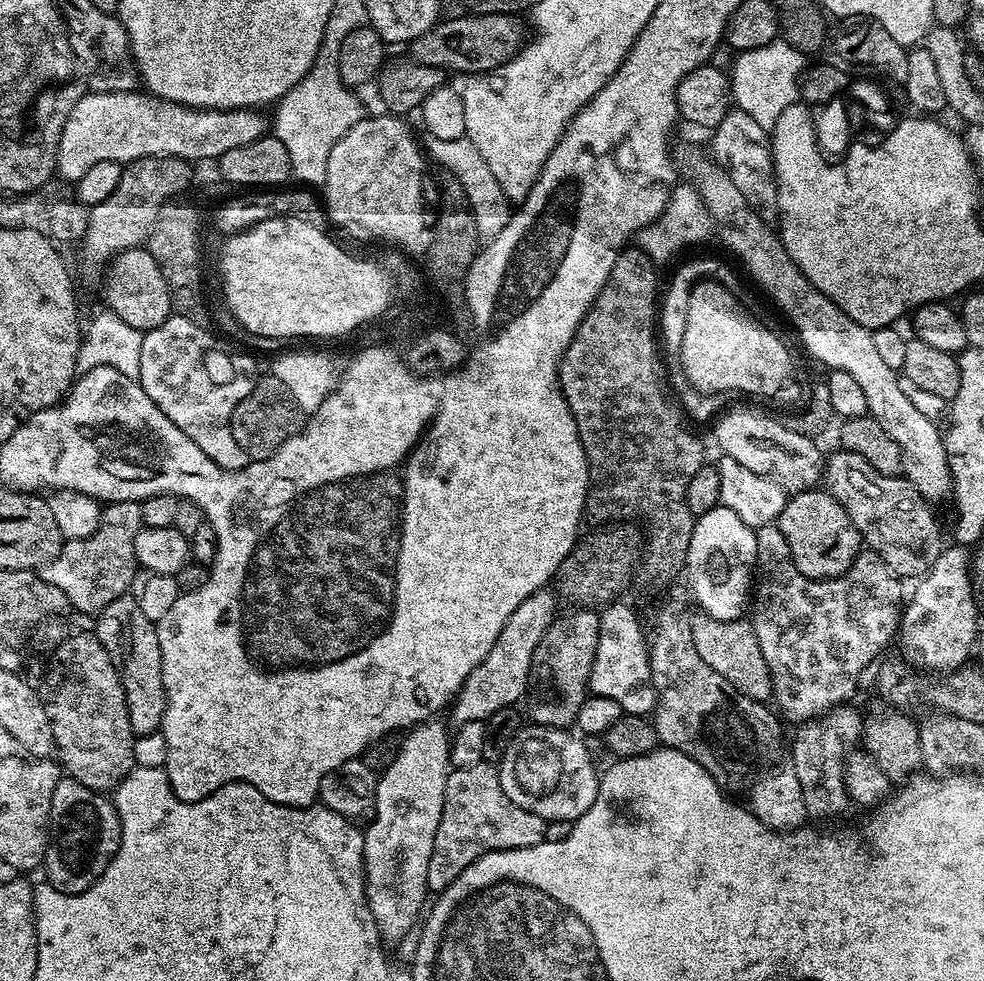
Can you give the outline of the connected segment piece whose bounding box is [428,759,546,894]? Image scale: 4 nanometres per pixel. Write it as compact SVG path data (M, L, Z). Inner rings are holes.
M484 759L474 766L452 768L446 782L446 794L442 806L442 822L438 822L438 834L434 834L434 850L430 854L428 871L429 893L444 891L466 866L488 852L501 852L515 848L529 848L546 838L546 821L530 810L522 810L502 790L497 765Z

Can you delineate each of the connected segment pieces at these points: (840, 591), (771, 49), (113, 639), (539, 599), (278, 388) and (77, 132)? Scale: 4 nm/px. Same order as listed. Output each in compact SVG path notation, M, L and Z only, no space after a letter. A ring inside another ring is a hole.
M776 523L757 528L755 533L758 583L750 604L750 623L758 638L758 646L762 646L762 658L766 658L766 666L772 675L772 700L775 707L785 717L788 715L793 725L799 726L805 720L814 720L851 701L848 699L858 689L862 670L876 664L881 653L889 647L887 644L891 640L893 642L902 615L902 580L889 570L877 552L871 550L861 551L854 570L849 571L843 579L811 580L794 566L782 538L782 530Z
M783 38L772 40L766 46L758 46L749 52L741 52L730 67L732 102L741 108L758 126L770 130L778 122L778 114L786 106L800 100L800 78L806 67L805 53Z
M125 594L114 602L110 602L110 606L103 608L95 620L94 633L101 640L102 646L105 647L121 678L122 690L125 691L126 710L129 711L130 726L134 736L142 738L142 736L152 736L155 732L157 735L164 723L164 712L168 708L168 699L162 682L162 650L158 646L155 623L150 618L146 618L146 614L142 614L138 602L134 602L134 598L130 594Z
M545 586L530 594L506 618L506 626L502 626L502 634L490 646L490 654L479 666L466 678L466 682L460 685L459 692L454 697L451 705L451 723L459 726L466 722L483 720L487 722L500 708L510 708L519 705L519 700L525 699L530 685L530 662L534 658L534 646L542 642L542 634L552 625L558 615L558 596L551 587Z
M271 374L261 375L254 390L250 390L250 394L246 394L246 398L242 398L234 406L232 415L234 442L238 442L242 450L246 450L249 461L270 458L270 454L274 454L274 450L278 450L282 442L295 436L301 427L302 413L298 402L290 398L290 390L286 390L286 386Z
M89 91L80 97L79 102L63 117L64 129L56 144L56 164L66 179L80 180L95 164L104 164L107 160L131 162L144 156L177 156L189 162L215 161L226 154L226 150L249 144L266 132L263 111L254 108L188 108L185 104L175 104L140 92Z

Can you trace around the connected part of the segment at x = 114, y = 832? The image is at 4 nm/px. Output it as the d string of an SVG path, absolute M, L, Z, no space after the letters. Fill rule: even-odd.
M62 778L54 786L50 806L48 849L44 855L42 872L54 890L76 896L85 892L106 870L120 848L120 819L116 805L107 795L88 789L81 782Z

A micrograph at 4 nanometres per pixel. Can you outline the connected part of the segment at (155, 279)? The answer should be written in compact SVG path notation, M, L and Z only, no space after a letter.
M147 247L131 248L118 253L103 273L103 284L103 307L118 314L122 322L134 326L139 332L154 330L154 326L162 326L162 322L166 322L166 318L173 315L172 295L168 283L158 262L154 262L154 258L148 253Z

